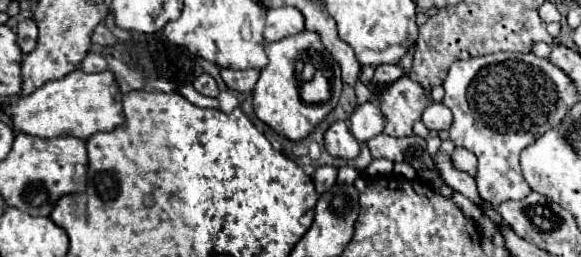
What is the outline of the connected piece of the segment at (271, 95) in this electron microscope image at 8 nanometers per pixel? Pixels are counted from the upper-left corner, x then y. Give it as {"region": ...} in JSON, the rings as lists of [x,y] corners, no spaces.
{"region":[[[301,31],[297,35],[285,37],[281,41],[265,45],[265,53],[269,57],[269,65],[261,69],[261,77],[253,89],[253,109],[255,115],[273,127],[279,135],[291,139],[291,141],[301,141],[305,139],[325,117],[331,109],[335,109],[337,99],[329,103],[305,103],[299,95],[299,79],[295,75],[295,57],[307,49],[317,49],[315,45],[315,31]]]}

